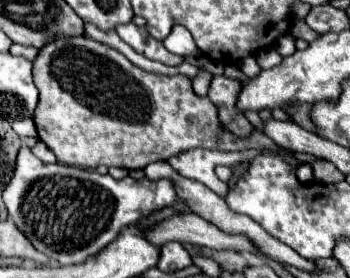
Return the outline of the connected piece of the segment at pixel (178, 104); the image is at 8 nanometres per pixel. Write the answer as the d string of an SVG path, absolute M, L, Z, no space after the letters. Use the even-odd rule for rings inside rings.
M88 36L60 38L46 44L34 60L34 82L40 92L40 104L34 112L38 138L62 164L78 168L104 164L142 170L148 162L168 160L192 148L232 152L254 148L286 158L294 172L300 166L288 150L278 148L276 142L258 130L246 140L236 138L228 130L220 130L216 106L210 98L196 96L188 78L154 74L154 80L150 80L152 86L144 86L144 70L114 48Z

